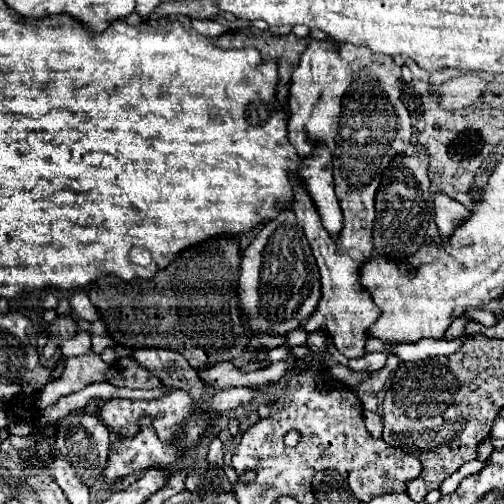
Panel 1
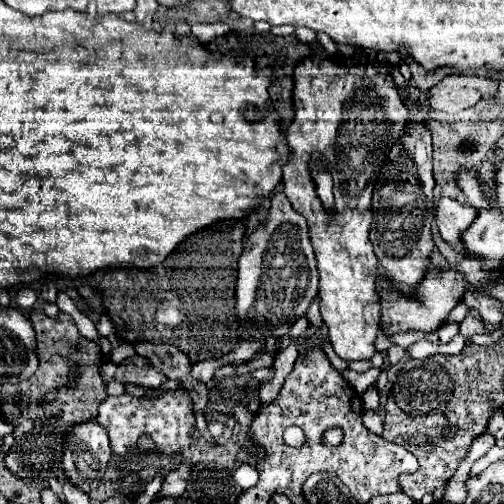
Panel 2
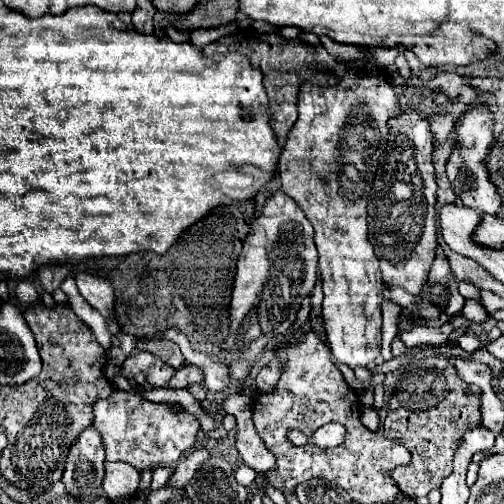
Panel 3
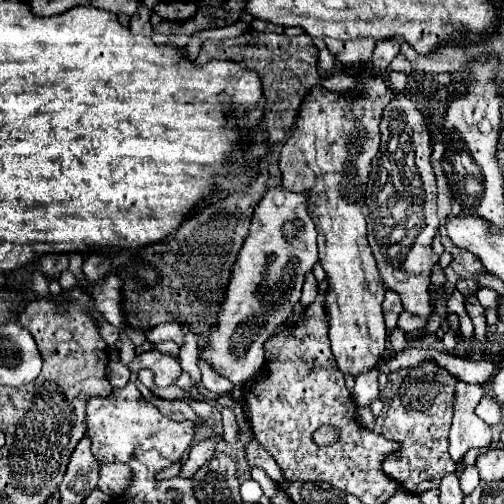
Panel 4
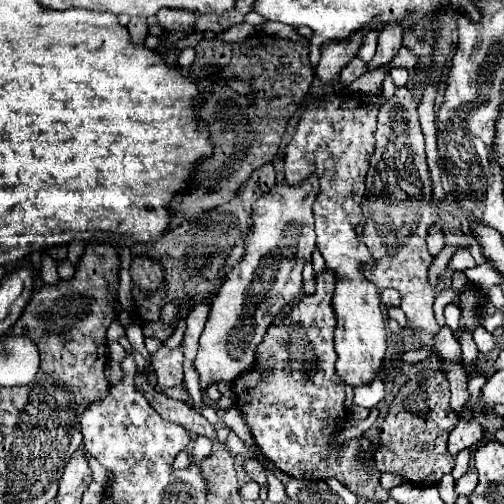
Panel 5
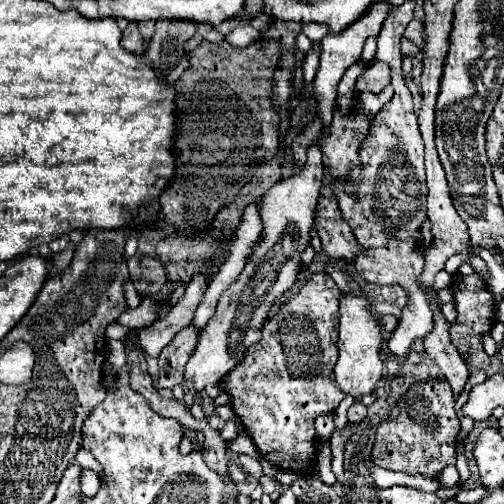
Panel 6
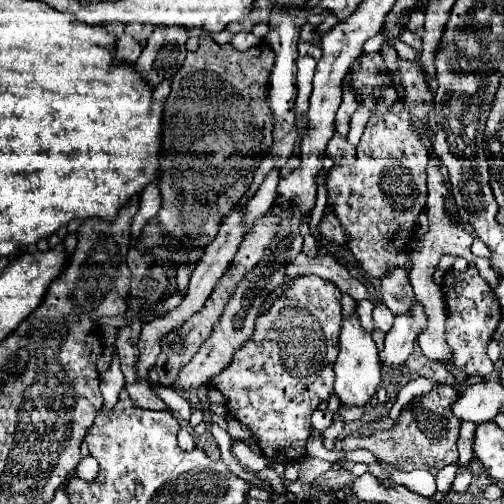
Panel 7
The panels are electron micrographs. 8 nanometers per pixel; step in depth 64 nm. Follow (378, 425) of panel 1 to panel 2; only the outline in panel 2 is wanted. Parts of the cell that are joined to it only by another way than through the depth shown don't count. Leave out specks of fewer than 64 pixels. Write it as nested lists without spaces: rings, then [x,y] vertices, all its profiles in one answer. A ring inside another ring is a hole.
[[[366,410],[366,412],[362,414],[362,420],[364,420],[364,426],[366,426],[370,432],[374,432],[374,434],[382,434],[382,420],[380,420],[378,412],[374,412],[374,410]]]

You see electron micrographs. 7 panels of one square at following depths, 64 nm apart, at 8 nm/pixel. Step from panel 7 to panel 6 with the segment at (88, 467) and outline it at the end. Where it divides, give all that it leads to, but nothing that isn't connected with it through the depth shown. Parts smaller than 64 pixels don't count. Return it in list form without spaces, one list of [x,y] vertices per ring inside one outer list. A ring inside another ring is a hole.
[[[82,468],[82,494],[86,496],[94,496],[96,494],[96,488],[100,486],[100,476],[94,472],[94,470]]]

